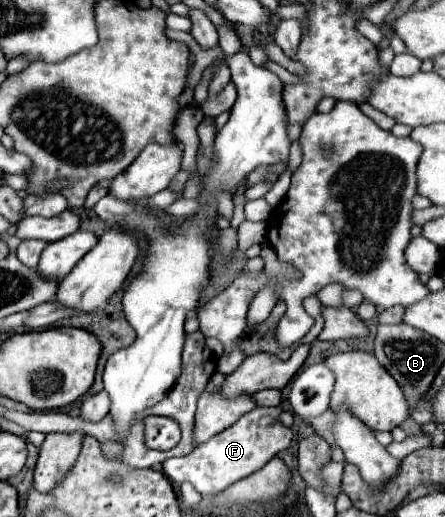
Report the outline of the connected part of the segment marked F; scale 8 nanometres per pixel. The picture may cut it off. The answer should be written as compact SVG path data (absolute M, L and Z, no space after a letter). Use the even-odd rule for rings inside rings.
M283 408L251 410L249 414L243 416L245 424L235 422L231 428L213 436L203 446L197 446L191 454L181 456L181 458L169 458L163 464L165 476L175 486L181 486L183 482L191 482L199 494L219 494L221 490L235 484L237 480L263 468L281 450L289 448L293 432L291 432L291 428L281 424L281 420L279 420L281 412L283 412Z

